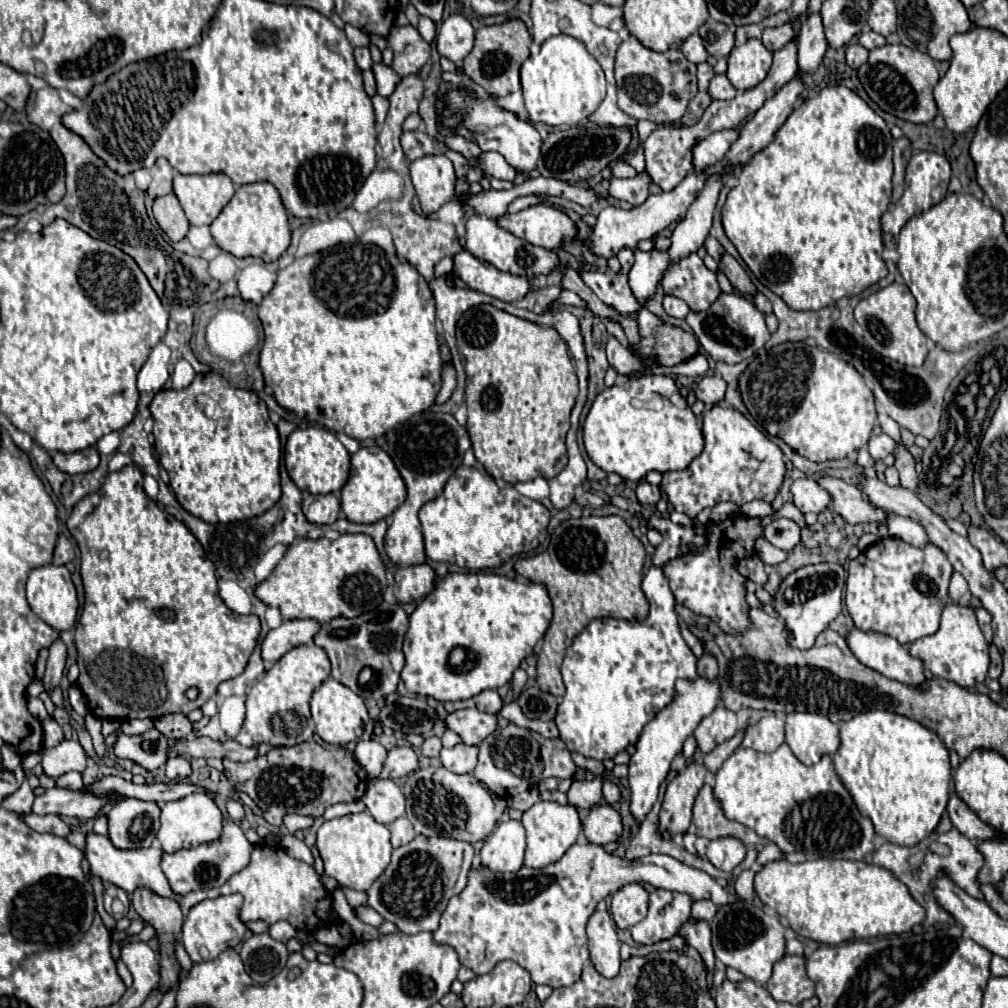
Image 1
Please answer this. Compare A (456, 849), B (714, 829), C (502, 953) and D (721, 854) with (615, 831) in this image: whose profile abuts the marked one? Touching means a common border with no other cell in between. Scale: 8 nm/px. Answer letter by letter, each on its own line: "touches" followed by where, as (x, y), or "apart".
A: apart
B: apart
C: touches (595, 843)
D: apart

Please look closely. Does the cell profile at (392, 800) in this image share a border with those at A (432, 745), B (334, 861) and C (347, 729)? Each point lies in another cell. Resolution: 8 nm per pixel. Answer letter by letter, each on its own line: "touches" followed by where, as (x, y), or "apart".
A: apart
B: touches (375, 819)
C: apart

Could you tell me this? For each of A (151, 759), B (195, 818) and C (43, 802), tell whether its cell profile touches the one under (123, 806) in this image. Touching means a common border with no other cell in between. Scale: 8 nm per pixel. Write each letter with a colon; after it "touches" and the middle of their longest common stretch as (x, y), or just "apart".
A: apart
B: touches (159, 825)
C: touches (117, 801)

